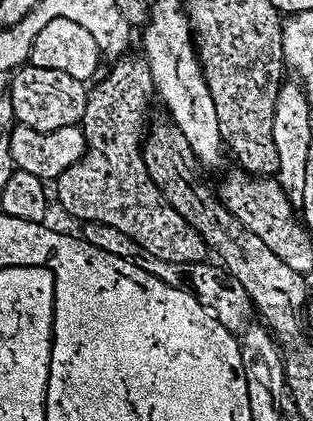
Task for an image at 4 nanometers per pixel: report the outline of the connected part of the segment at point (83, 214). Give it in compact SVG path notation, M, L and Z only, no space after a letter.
M88 151L53 182L52 193L58 196L63 211L75 217L78 223L95 221L116 227L116 231L124 231L128 239L140 243L140 247L156 255L156 259L164 259L168 263L207 260L204 239L196 227L184 219L184 215L167 203L156 183L152 183L141 155L125 157L122 153Z

